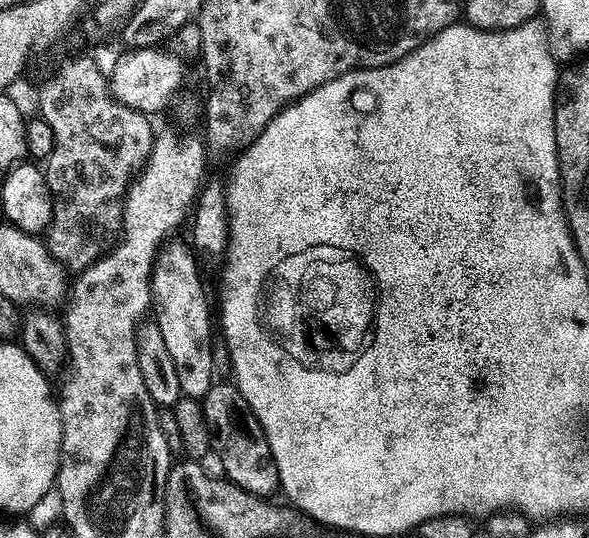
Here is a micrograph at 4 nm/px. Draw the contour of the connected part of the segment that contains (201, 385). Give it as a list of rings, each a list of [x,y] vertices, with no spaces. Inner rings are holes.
[[[167,243],[155,261],[154,275],[152,277],[152,320],[153,323],[157,324],[160,334],[164,334],[164,342],[168,345],[168,355],[172,357],[172,362],[176,365],[176,375],[180,378],[180,388],[183,396],[201,398],[206,396],[211,386],[216,383],[216,376],[214,376],[214,340],[210,337],[210,300],[206,297],[206,288],[202,285],[201,274],[198,273],[200,264],[196,259],[195,253],[187,245],[186,249],[184,245],[174,243]]]

